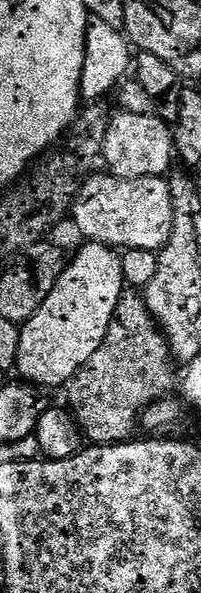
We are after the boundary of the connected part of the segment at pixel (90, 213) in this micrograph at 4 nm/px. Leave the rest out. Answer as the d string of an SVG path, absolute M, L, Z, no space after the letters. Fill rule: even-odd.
M111 173L103 174L93 174L85 179L70 208L70 219L76 222L77 229L85 235L83 238L93 243L104 243L113 249L146 249L159 252L166 245L166 241L170 241L170 229L174 229L174 201L170 197L167 178L119 179Z

